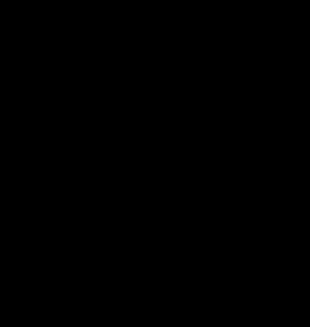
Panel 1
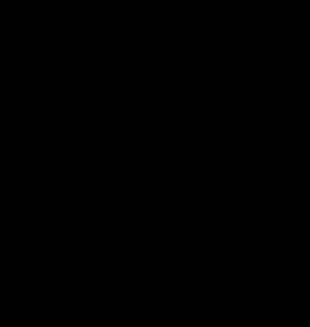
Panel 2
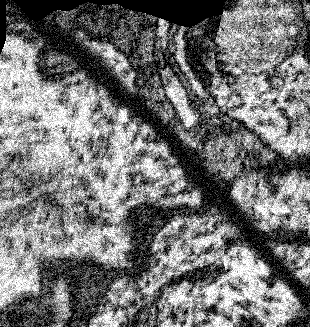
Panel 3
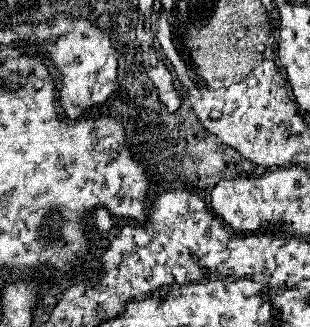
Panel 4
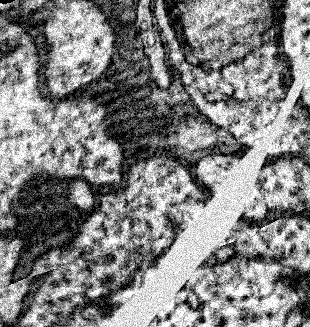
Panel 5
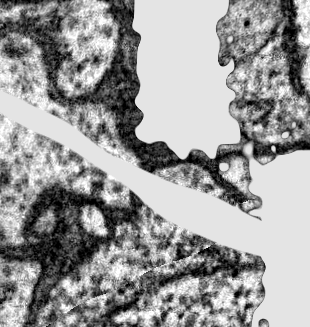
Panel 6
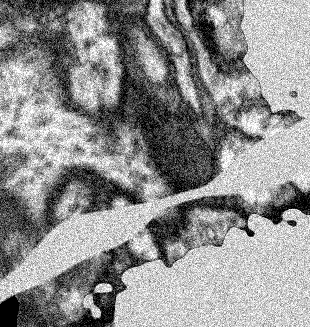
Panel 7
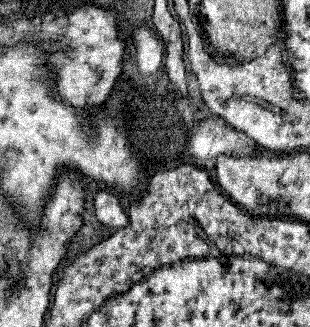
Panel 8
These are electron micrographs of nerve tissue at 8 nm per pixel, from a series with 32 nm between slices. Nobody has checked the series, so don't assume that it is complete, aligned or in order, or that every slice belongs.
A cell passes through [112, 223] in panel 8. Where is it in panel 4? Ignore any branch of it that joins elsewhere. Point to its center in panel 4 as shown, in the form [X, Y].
[102, 220]

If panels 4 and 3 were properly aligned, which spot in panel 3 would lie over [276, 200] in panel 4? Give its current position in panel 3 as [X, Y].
[291, 206]

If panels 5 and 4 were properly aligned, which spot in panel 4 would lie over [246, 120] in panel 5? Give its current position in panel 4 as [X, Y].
[249, 135]

